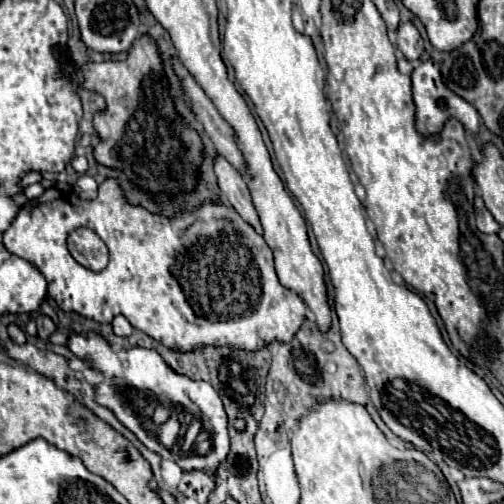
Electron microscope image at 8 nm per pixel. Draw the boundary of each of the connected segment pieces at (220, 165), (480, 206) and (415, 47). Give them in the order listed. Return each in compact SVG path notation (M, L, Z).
M221 154L215 156L215 176L219 182L219 188L223 190L223 194L227 196L229 204L249 222L253 224L253 228L257 232L261 232L259 228L259 216L255 212L255 206L251 202L251 194L249 188L245 184L245 178L239 174L239 170L235 166L231 166Z
M475 196L475 218L477 218L477 228L483 234L495 234L501 228L495 222L495 218L491 216L491 212L485 208L485 204L483 204L483 200L479 196Z
M401 22L397 28L397 46L409 62L419 60L423 54L423 40L413 22Z

